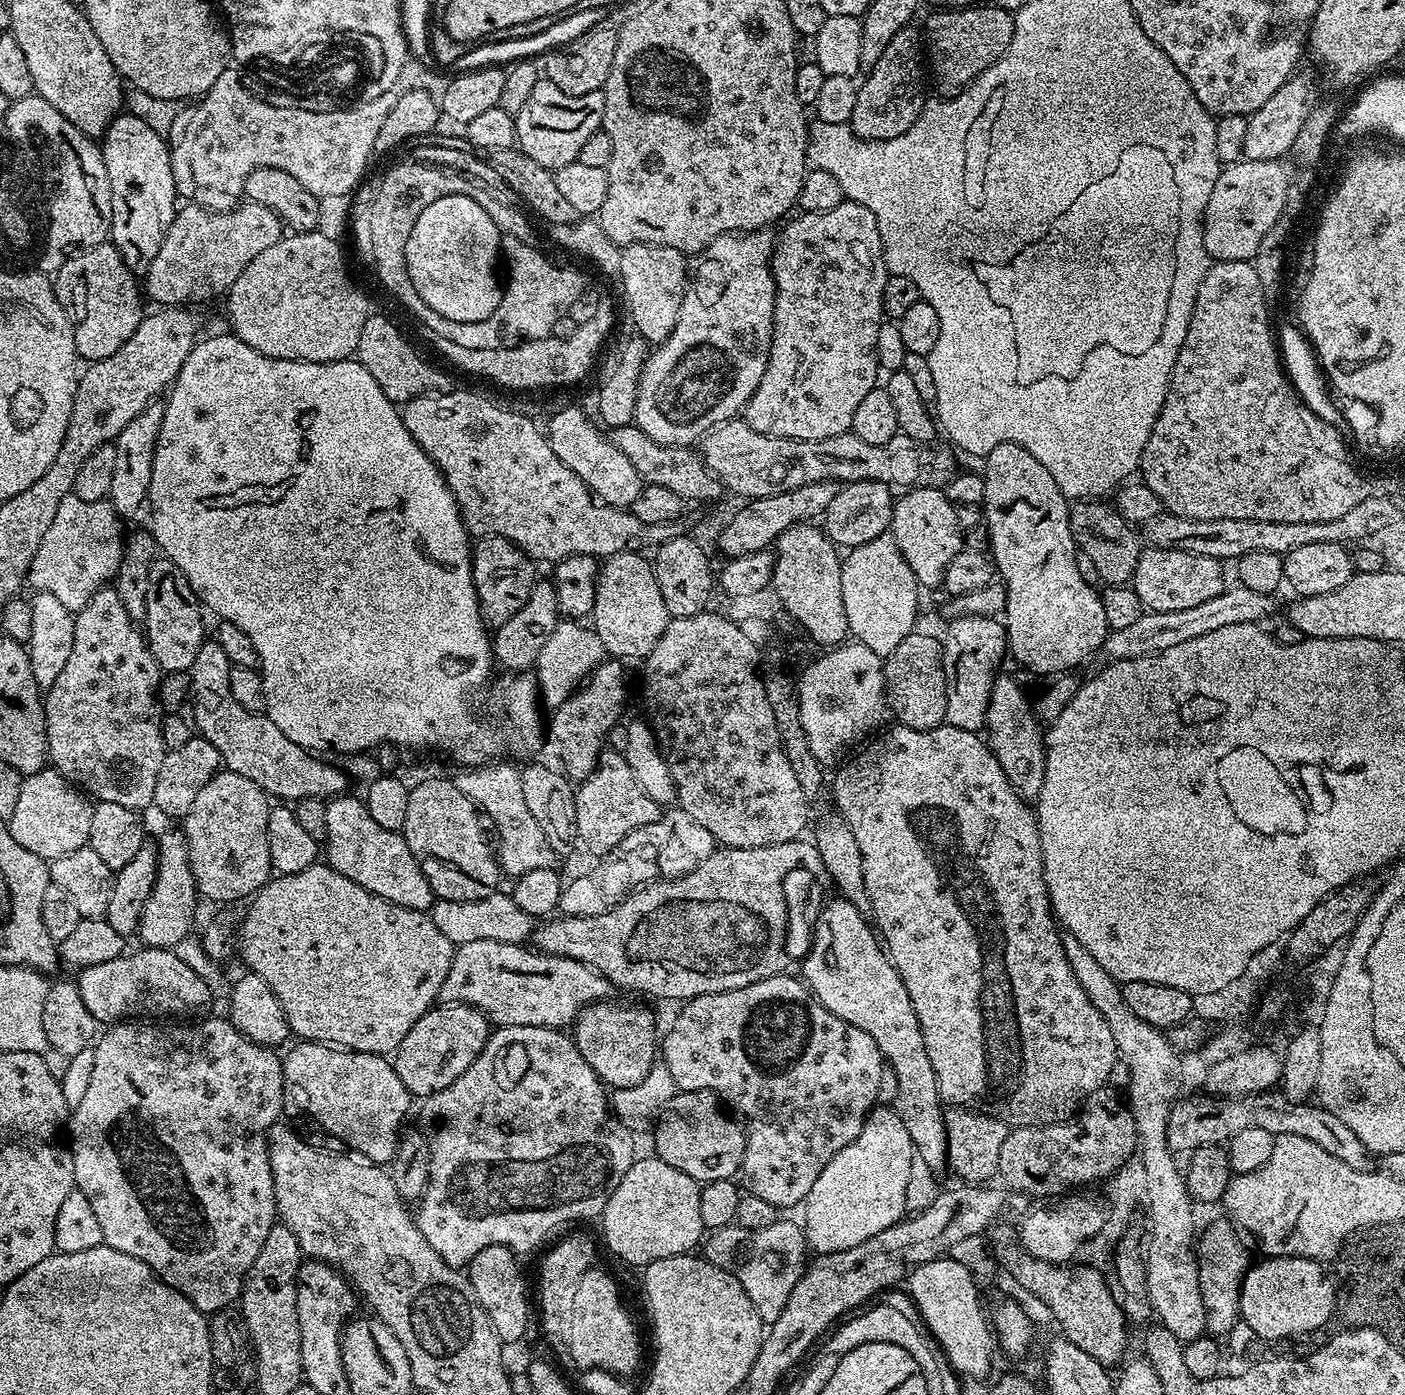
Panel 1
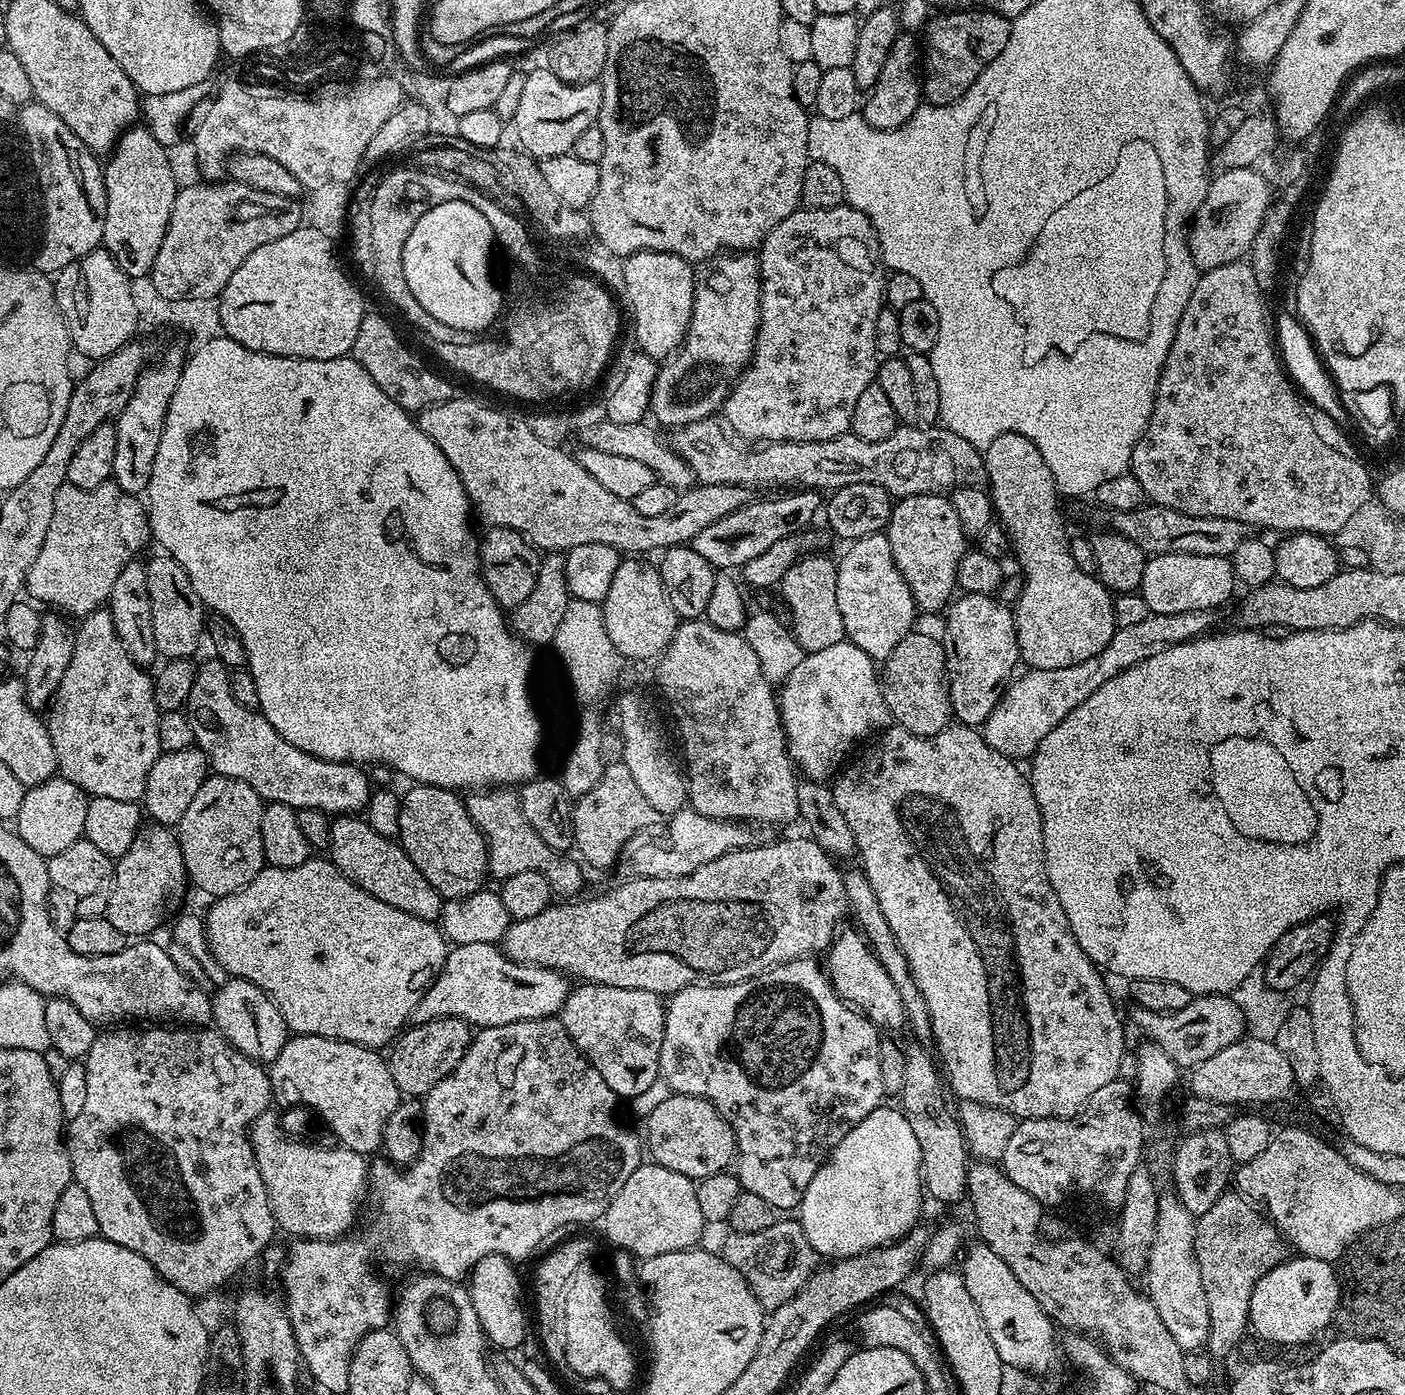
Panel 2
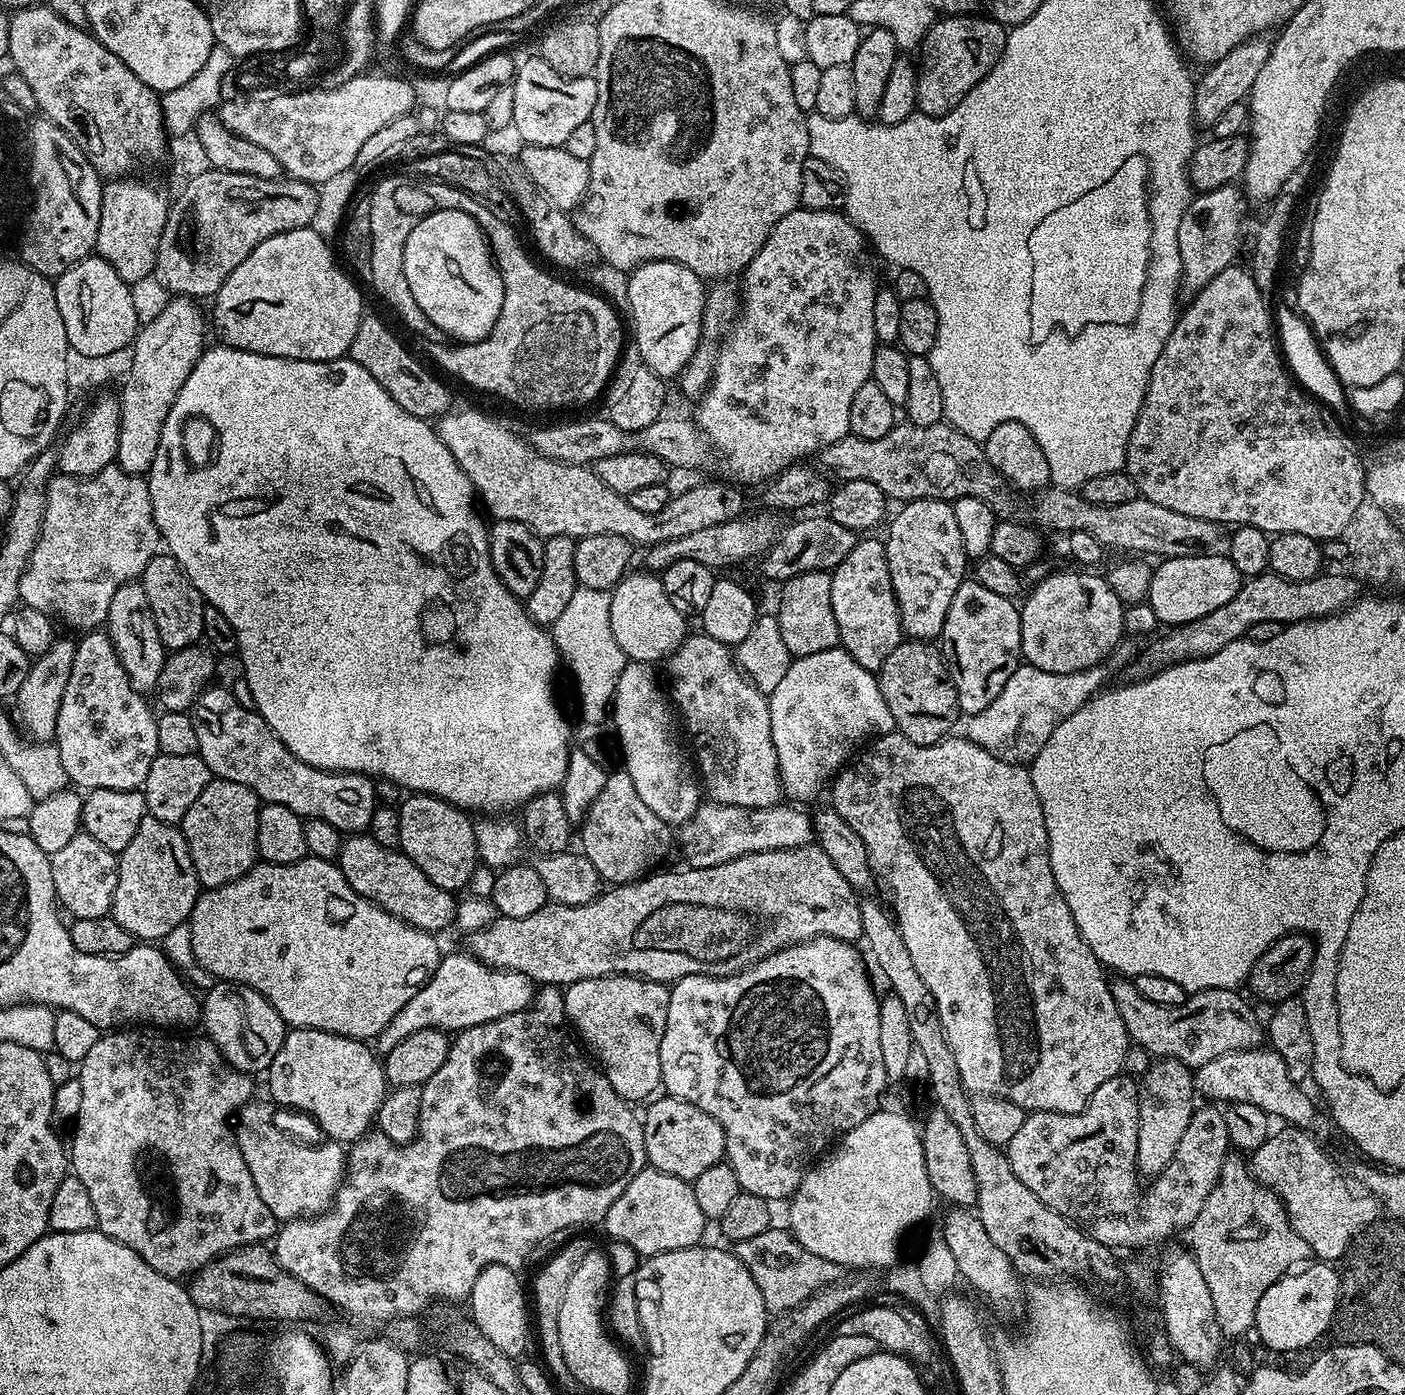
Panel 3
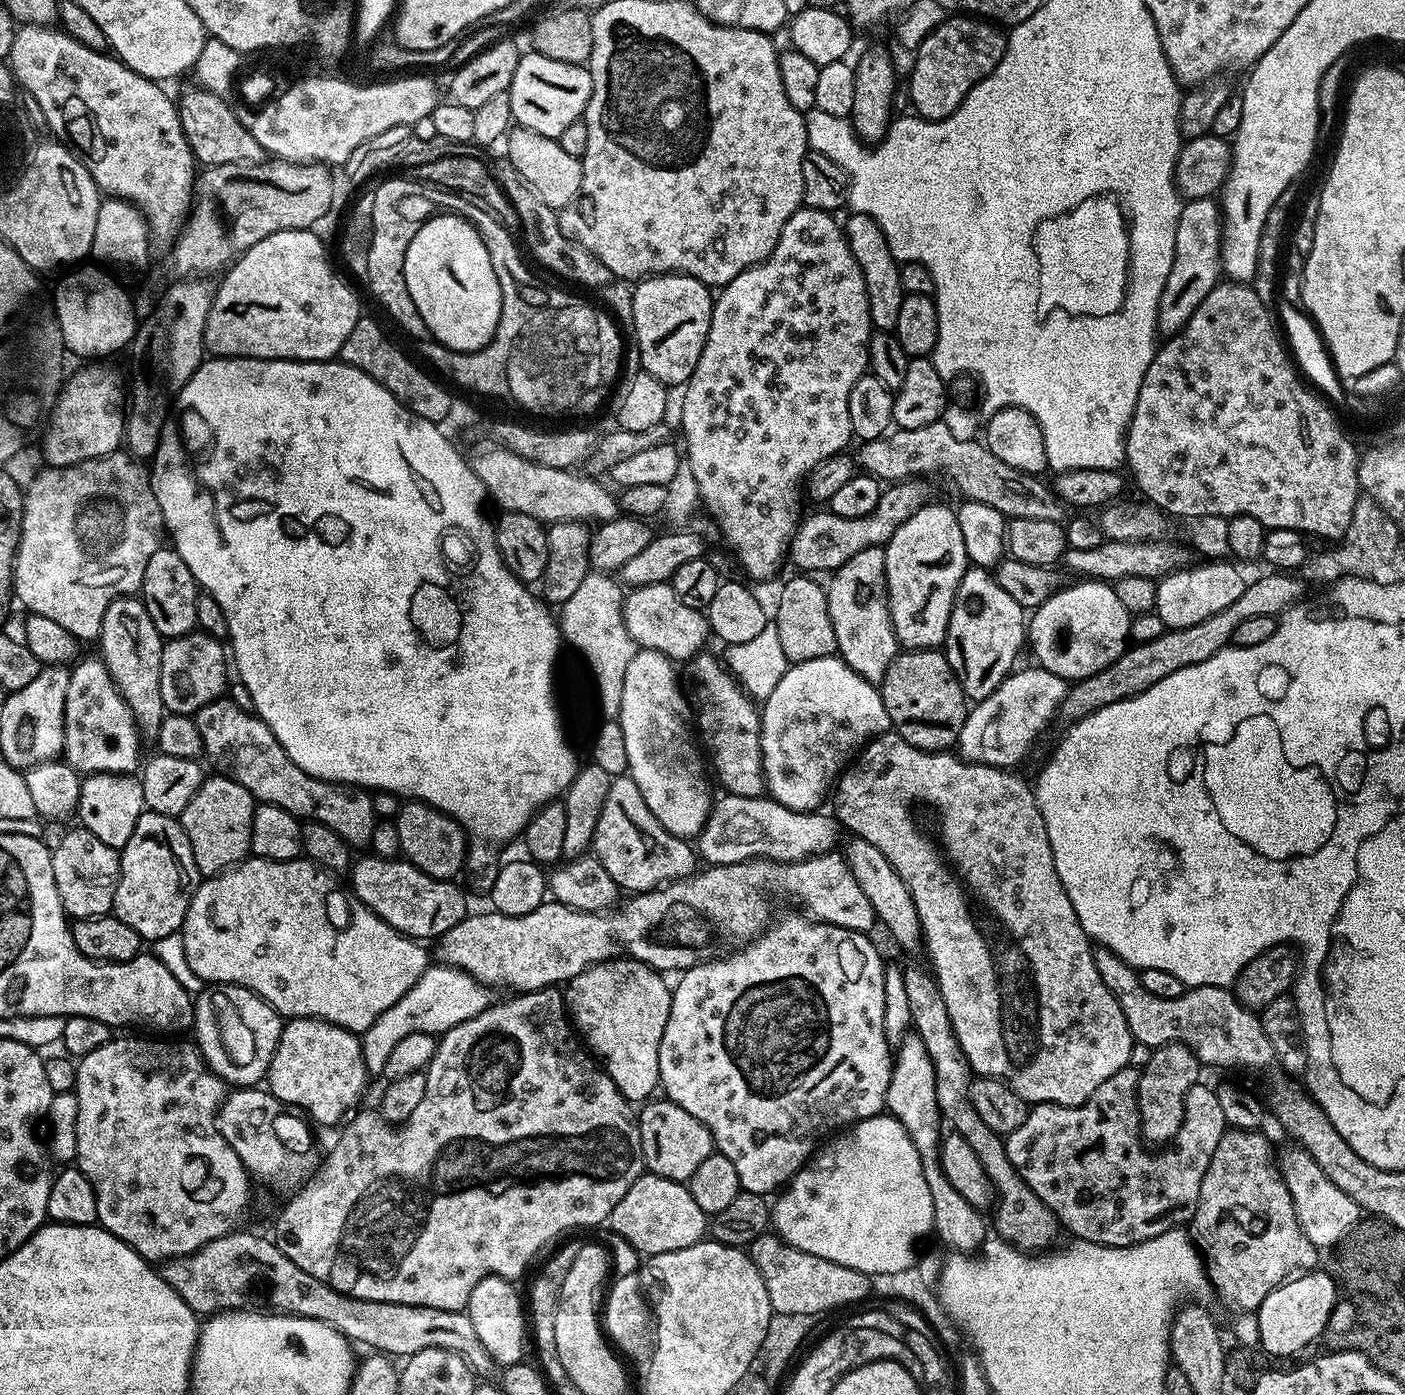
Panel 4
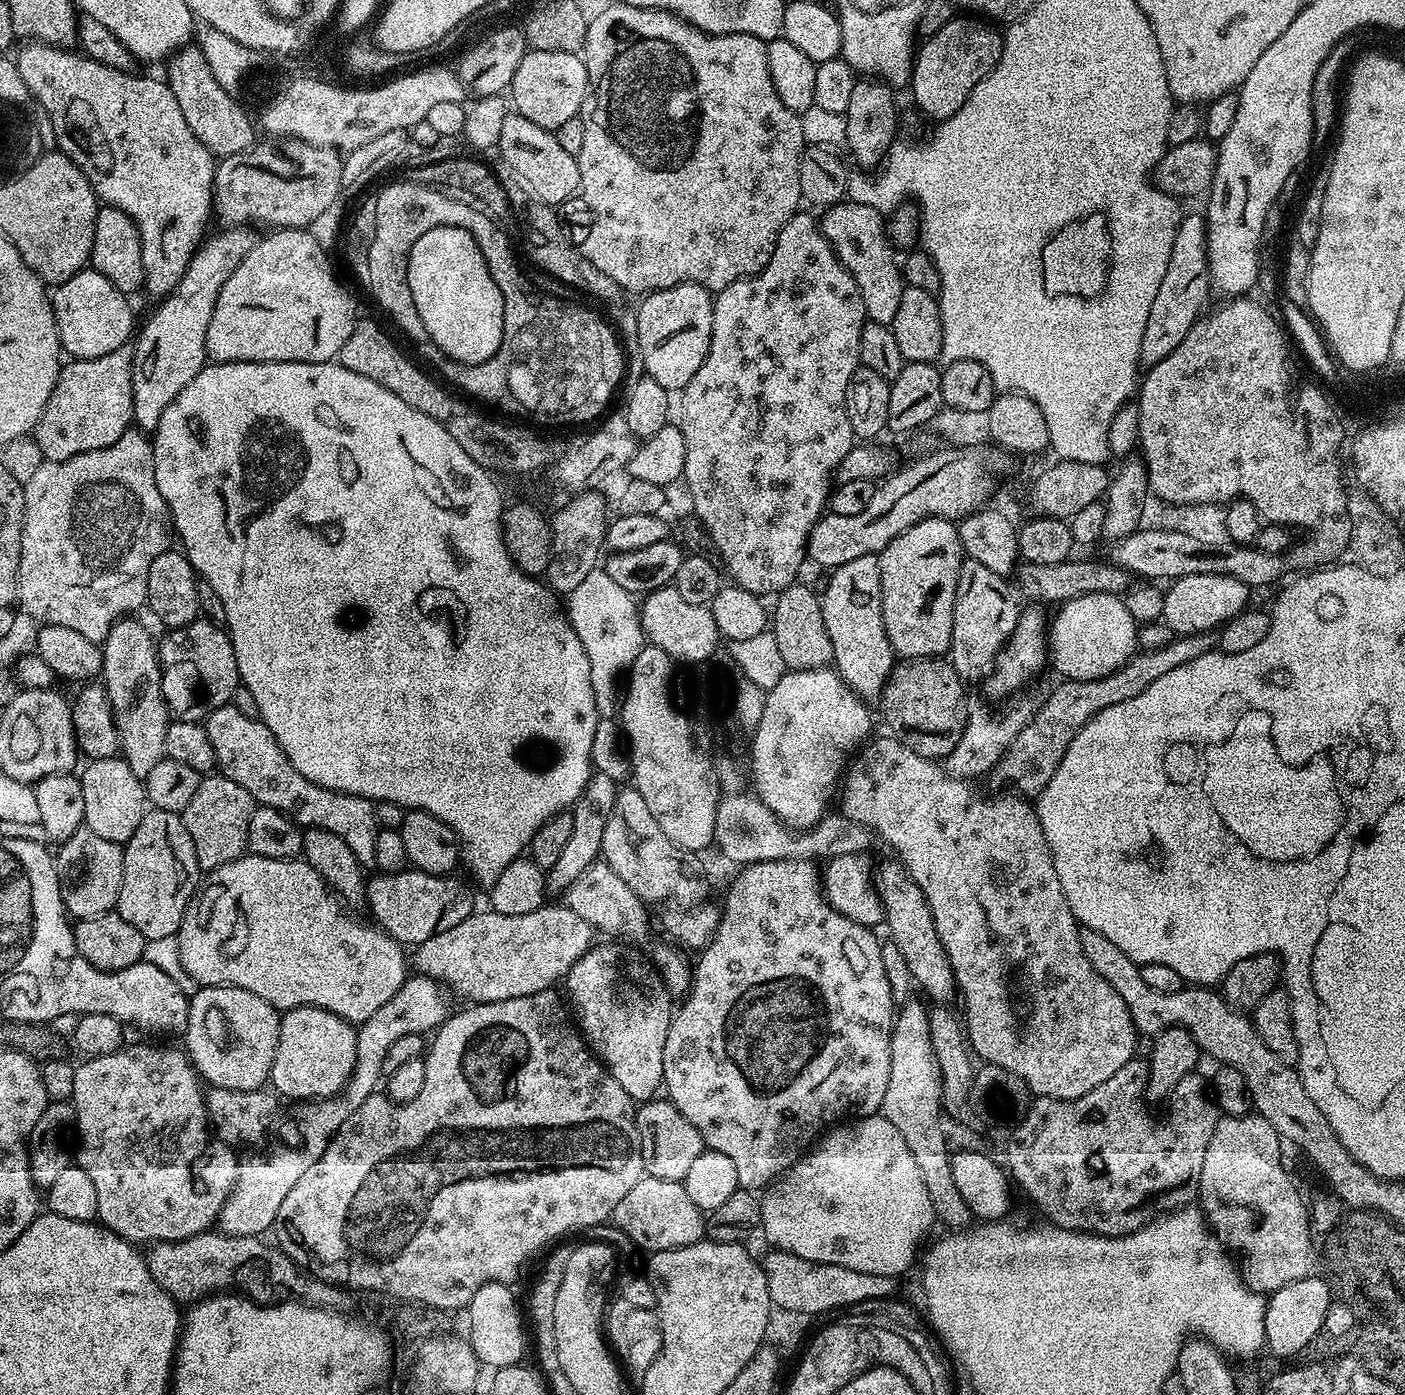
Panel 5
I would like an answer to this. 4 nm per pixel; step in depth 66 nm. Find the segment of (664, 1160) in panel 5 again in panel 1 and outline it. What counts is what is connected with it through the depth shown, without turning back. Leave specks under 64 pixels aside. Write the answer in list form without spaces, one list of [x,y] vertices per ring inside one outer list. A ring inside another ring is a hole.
[[[710,1090],[677,1091],[655,1124],[654,1152],[666,1166],[674,1166],[698,1182],[731,1180],[741,1171],[746,1150],[743,1123],[729,1115],[720,1097]]]

